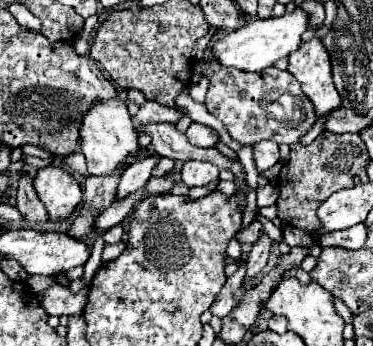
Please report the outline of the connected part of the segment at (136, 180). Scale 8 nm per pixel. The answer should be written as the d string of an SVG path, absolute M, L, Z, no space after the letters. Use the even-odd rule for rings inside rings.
M151 154L151 156L145 156L143 160L133 162L121 176L121 182L117 186L117 198L125 198L127 194L143 188L151 178L151 170L159 160L161 160L159 154Z

